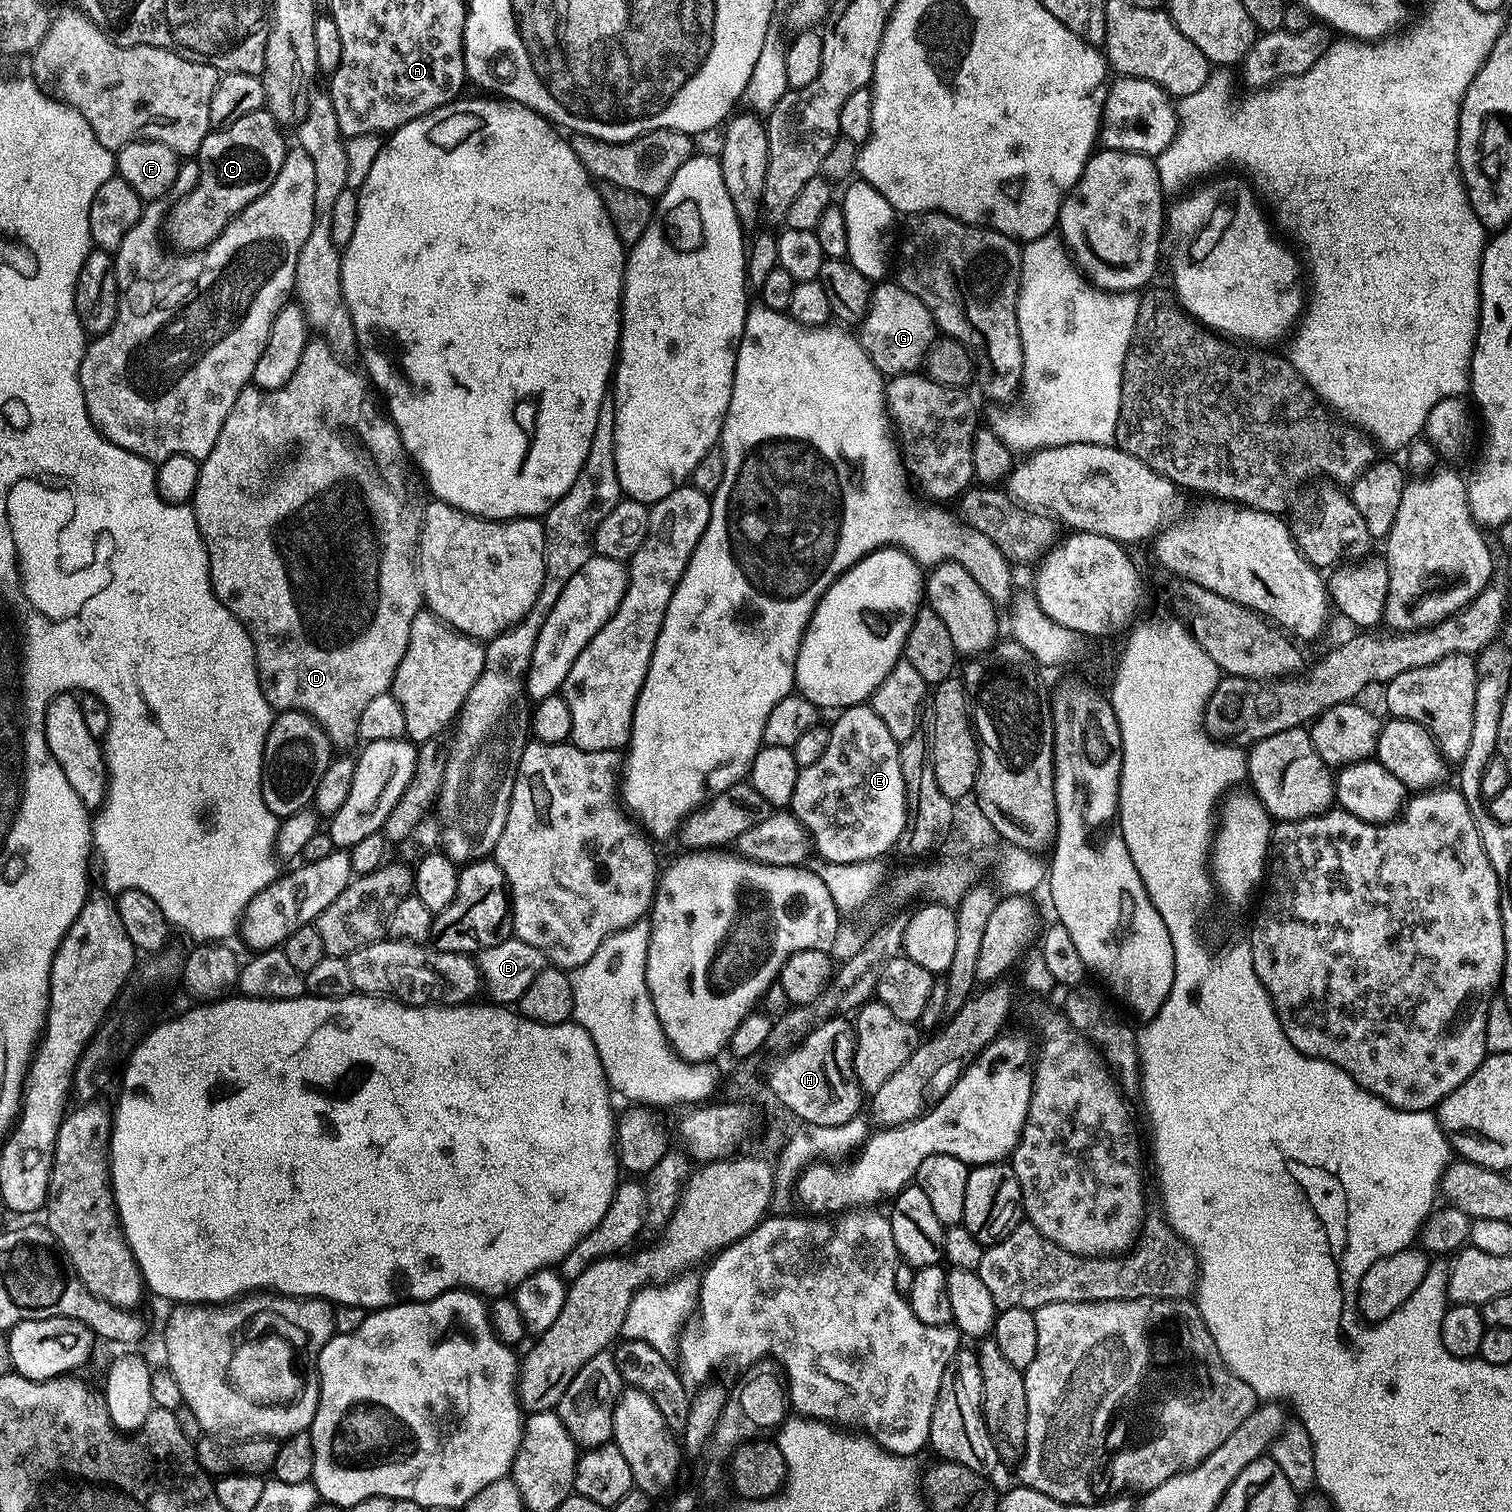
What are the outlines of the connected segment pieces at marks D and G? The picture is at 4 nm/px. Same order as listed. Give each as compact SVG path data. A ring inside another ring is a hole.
M312 338L309 339L306 350L302 350L302 362L298 362L298 370L294 370L294 374L290 378L290 382L286 382L286 386L282 386L278 390L270 390L269 392L255 386L243 388L238 394L234 406L230 406L230 414L226 414L226 422L214 442L214 450L210 450L208 457L200 464L200 477L196 483L195 490L192 492L190 501L196 525L208 555L208 569L212 579L212 589L217 599L222 602L222 605L230 610L230 614L234 618L238 618L238 622L242 622L242 626L249 632L249 636L253 640L253 646L256 650L256 669L258 670L258 678L260 679L262 694L266 698L266 702L273 710L295 710L311 716L316 721L316 725L328 735L329 744L336 750L348 750L352 743L357 743L358 718L362 718L362 710L366 710L366 705L372 699L385 695L391 689L392 679L398 670L398 662L402 662L402 654L406 654L406 646L410 642L410 622L414 622L416 615L422 611L420 577L418 575L418 545L420 543L420 527L424 521L425 501L423 499L420 500L420 492L416 489L417 477L414 475L413 465L410 463L410 457L404 448L404 443L398 434L396 425L392 423L391 419L381 409L380 413L376 409L375 402L368 397L368 392L364 389L364 384L366 385L365 377L361 373L360 377L358 373L351 372L348 368L351 367L345 361L339 360L332 352L331 346L325 343L324 340Z
M877 283L873 289L868 315L862 321L862 343L876 368L893 377L925 367L928 353L938 339L938 329L932 311L917 296L900 287L899 283L888 283Z

